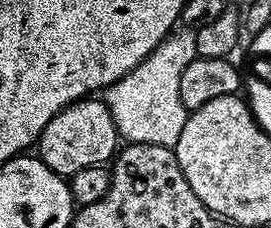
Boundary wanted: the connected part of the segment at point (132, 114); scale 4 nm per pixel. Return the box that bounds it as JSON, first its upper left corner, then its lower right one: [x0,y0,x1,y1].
[102,27,197,146]

